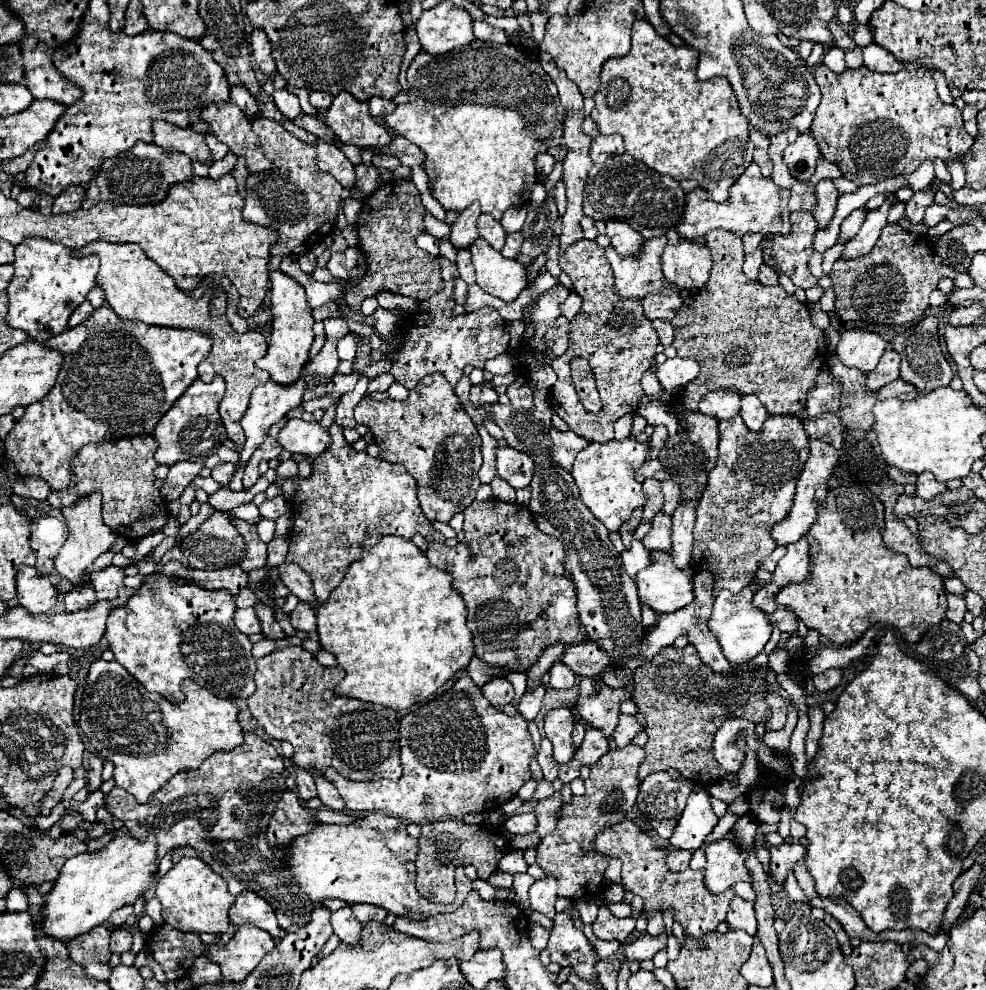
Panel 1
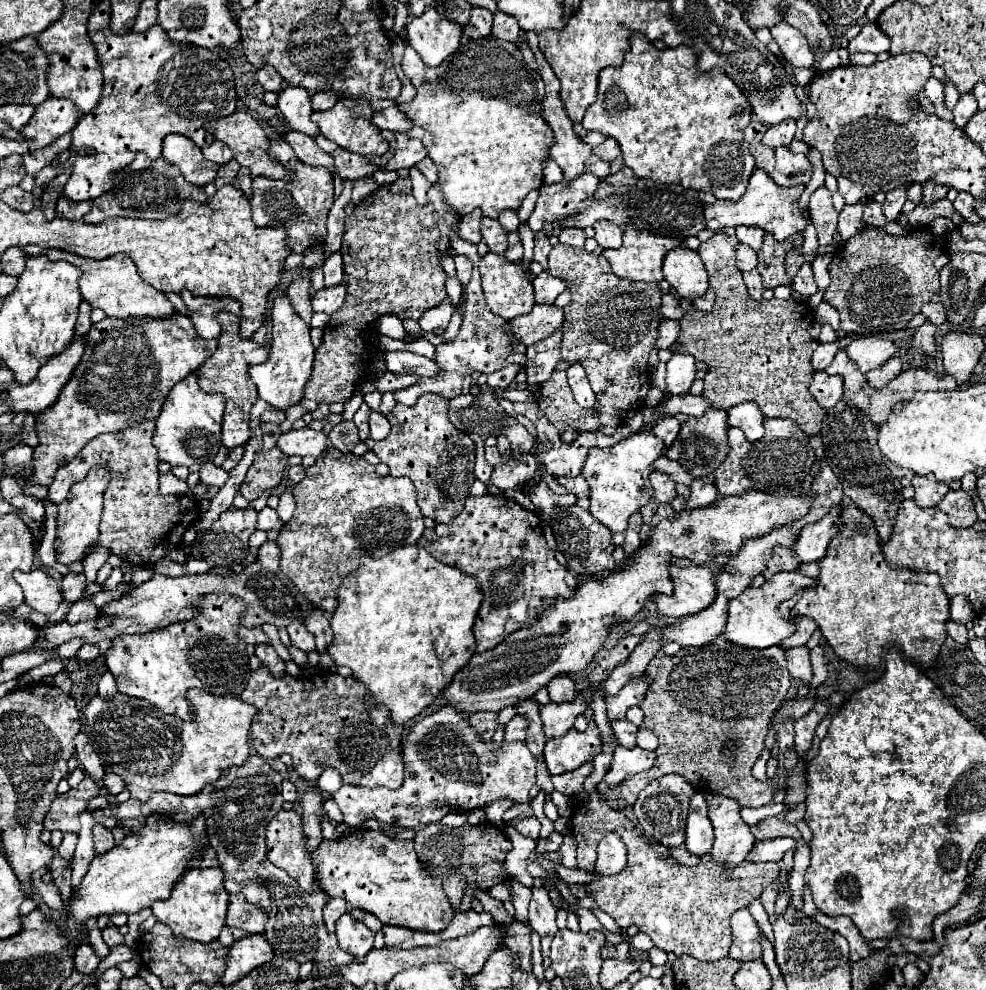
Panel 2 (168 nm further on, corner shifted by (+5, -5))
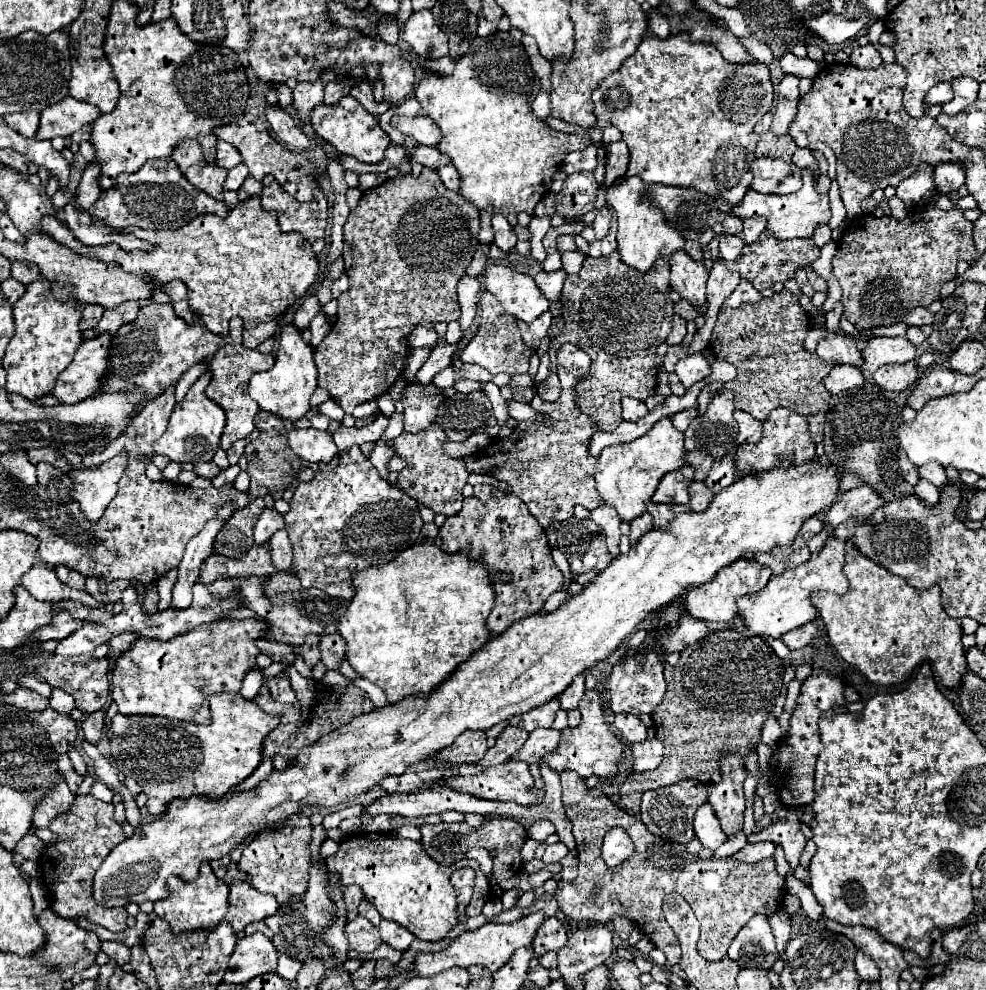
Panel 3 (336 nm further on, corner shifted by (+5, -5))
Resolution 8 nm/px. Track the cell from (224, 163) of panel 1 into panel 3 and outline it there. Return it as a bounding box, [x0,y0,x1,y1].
[225,163,249,191]

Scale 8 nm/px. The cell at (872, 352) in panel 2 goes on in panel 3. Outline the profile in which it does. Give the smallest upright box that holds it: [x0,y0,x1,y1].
[861,337,917,373]

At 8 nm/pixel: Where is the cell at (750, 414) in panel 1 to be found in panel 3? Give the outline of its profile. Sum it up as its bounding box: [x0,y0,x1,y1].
[735,411,763,443]

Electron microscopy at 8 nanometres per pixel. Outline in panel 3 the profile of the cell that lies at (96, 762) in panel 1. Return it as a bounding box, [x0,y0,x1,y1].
[83,711,103,745]

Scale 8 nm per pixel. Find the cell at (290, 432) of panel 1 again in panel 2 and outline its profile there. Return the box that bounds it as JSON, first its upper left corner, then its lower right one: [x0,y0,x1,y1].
[277,427,333,457]

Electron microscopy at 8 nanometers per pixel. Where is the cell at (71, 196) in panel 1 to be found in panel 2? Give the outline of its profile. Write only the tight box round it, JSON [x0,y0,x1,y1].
[57,197,93,219]

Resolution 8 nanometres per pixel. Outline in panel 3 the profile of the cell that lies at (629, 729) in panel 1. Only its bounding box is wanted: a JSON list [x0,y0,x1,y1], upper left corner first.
[613,713,647,743]

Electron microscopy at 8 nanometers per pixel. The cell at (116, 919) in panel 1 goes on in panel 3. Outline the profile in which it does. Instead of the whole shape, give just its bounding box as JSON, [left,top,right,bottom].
[101,941,131,967]

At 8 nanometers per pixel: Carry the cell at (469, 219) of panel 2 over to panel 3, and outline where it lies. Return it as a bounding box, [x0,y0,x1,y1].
[479,209,493,243]

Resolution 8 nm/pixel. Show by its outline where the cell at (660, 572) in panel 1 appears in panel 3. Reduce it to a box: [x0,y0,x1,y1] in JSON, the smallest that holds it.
[681,559,771,621]

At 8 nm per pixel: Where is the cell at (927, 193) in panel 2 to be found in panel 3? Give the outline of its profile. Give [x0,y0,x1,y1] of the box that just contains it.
[933,163,965,193]

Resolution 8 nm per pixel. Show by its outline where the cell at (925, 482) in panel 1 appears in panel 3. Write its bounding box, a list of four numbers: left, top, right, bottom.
[919,461,947,491]

